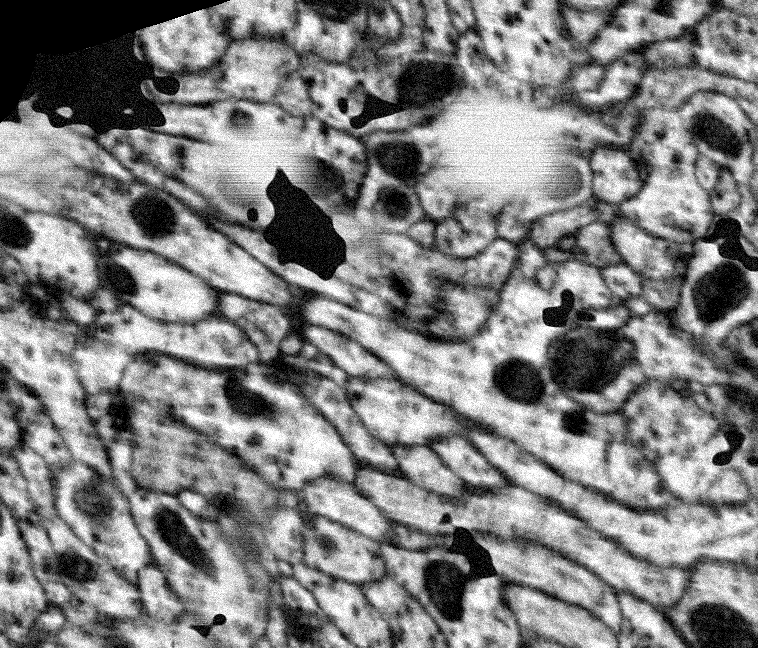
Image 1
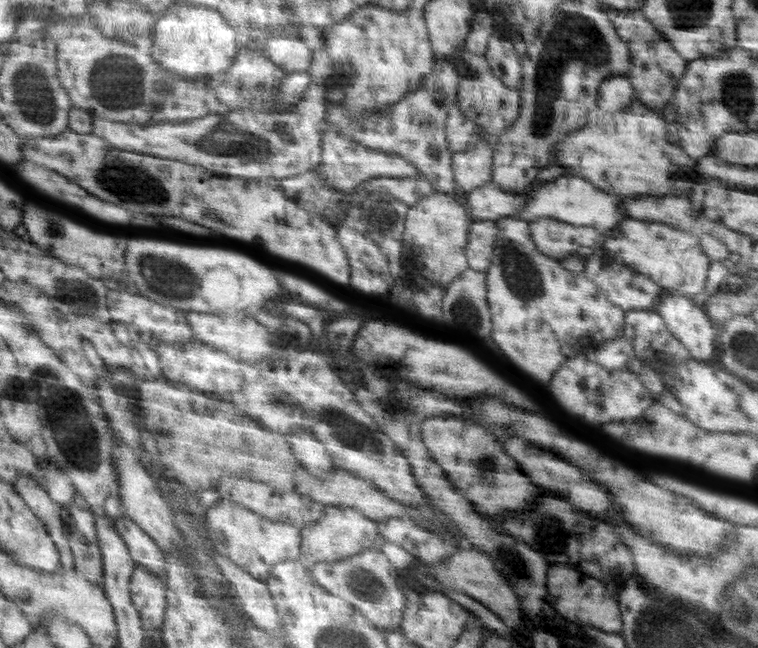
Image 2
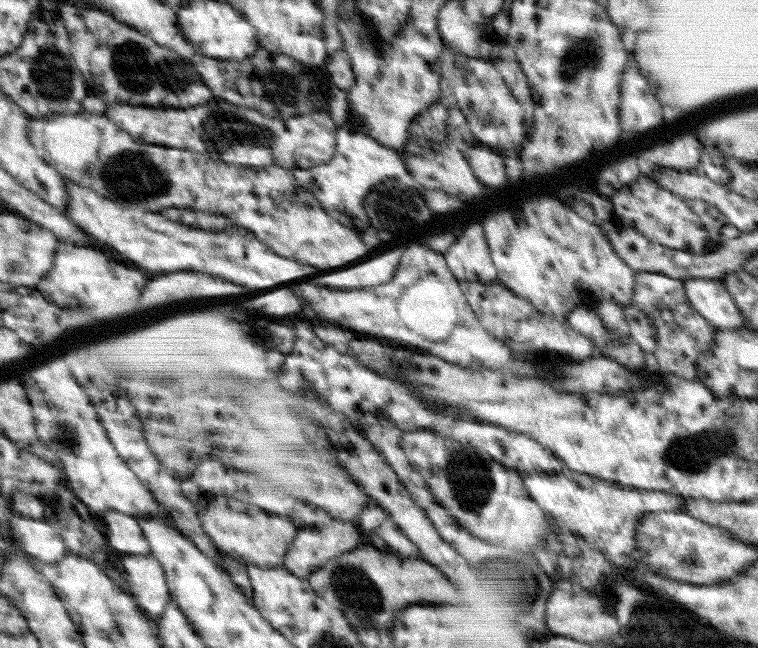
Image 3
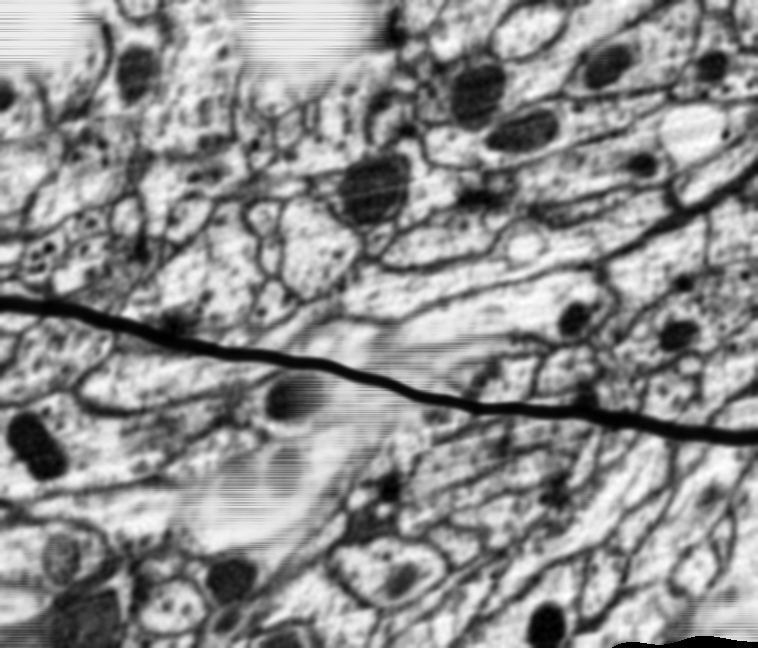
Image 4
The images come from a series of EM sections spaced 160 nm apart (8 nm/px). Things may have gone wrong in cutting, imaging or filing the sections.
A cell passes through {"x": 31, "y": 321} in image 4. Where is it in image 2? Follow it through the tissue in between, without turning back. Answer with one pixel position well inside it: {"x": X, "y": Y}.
{"x": 683, "y": 317}

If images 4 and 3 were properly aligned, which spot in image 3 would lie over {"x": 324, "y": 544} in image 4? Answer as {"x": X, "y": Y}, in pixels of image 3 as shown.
{"x": 432, "y": 551}

